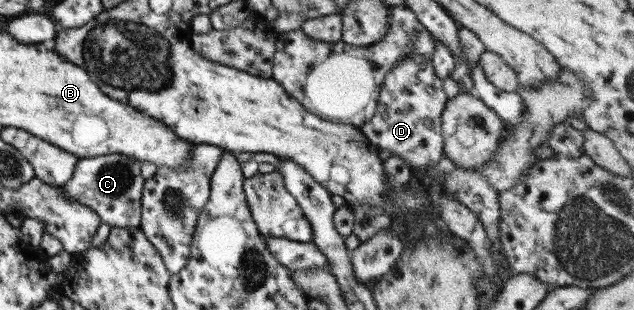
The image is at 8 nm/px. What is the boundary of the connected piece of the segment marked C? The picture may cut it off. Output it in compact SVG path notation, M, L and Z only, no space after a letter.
M108 153L97 157L79 158L71 179L60 187L62 195L91 208L109 227L138 227L140 224L140 199L144 180L140 174L140 163L129 156Z

